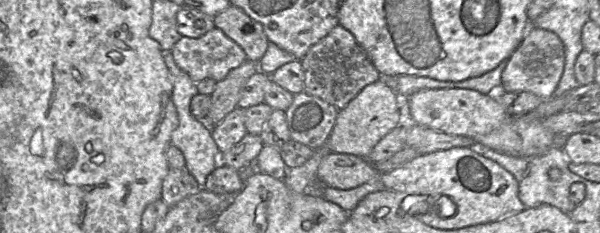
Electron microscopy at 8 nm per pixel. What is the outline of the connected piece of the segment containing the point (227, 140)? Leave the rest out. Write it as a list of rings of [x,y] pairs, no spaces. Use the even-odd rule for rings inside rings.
[[[236,107],[212,128],[212,137],[221,153],[238,143],[248,132],[244,124],[245,109]]]

